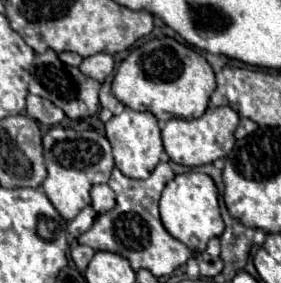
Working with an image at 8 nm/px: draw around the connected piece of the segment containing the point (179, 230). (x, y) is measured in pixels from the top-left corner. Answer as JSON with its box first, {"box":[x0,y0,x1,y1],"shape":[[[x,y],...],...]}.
{"box":[160,171,224,251],"shape":[[[200,171],[176,175],[172,181],[166,183],[160,197],[160,217],[166,231],[180,243],[184,243],[190,251],[204,251],[206,243],[212,237],[220,237],[224,231],[224,221],[220,217],[218,205],[218,189],[214,181]]]}

